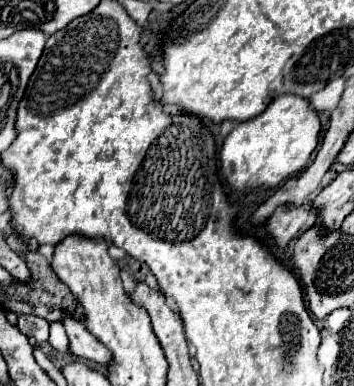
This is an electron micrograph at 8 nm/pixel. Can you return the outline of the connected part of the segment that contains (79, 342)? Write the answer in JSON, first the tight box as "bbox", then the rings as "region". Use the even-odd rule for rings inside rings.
{"bbox":[63,317,113,367],"region":[[[65,317],[63,321],[65,325],[65,331],[67,331],[67,337],[69,337],[69,343],[71,343],[71,351],[73,355],[77,355],[79,359],[87,359],[87,361],[93,361],[101,367],[109,367],[113,355],[109,353],[109,349],[97,341],[97,337],[93,337],[85,325],[81,321],[73,321],[71,317]]]}

